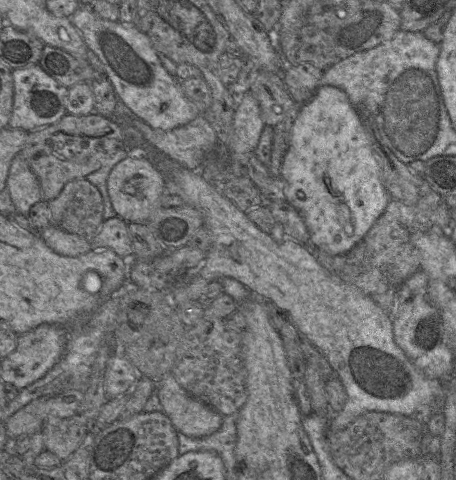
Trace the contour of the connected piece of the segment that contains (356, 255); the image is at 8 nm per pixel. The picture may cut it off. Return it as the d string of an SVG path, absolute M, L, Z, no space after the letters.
M384 213L349 252L331 255L313 249L313 253L328 272L360 289L389 314L399 287L420 269L420 256L412 242L411 231Z

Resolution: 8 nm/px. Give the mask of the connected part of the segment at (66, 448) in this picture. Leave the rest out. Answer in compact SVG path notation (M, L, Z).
M80 416L48 417L43 428L45 450L66 461L79 447L90 429L90 423Z

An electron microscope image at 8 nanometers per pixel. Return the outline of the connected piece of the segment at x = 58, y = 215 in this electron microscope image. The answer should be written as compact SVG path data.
M85 178L71 180L55 199L47 202L50 226L81 236L89 243L104 222L102 195Z

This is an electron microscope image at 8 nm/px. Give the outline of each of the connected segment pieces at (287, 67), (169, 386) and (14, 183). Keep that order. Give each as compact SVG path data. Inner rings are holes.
M284 60L283 82L296 104L306 104L319 87L324 71L312 63L291 64Z
M172 373L162 378L155 393L175 429L186 436L209 436L222 425L223 416L191 396Z
M17 154L10 165L6 188L17 212L27 216L31 207L43 199L39 181L22 154Z

